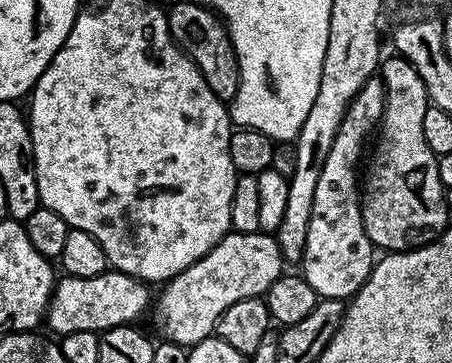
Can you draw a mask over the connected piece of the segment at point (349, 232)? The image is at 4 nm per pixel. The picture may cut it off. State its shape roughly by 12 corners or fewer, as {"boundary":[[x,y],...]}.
{"boundary":[[373,77],[314,189],[302,274],[351,300],[372,272],[355,167],[383,112]]}

